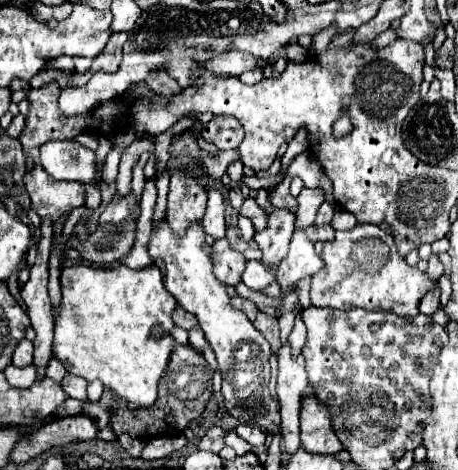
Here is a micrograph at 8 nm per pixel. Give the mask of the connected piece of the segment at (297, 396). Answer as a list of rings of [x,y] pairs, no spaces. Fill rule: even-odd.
[[[283,346],[277,354],[279,376],[277,376],[277,398],[281,404],[281,434],[283,450],[295,454],[301,446],[299,442],[299,408],[303,394],[307,390],[307,372],[303,356],[293,358],[289,346]]]

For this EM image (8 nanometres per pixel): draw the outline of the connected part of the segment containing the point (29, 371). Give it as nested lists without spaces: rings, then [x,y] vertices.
[[[7,366],[3,370],[7,382],[15,388],[29,388],[33,382],[35,382],[35,376],[37,376],[37,370],[35,366],[27,366],[27,368],[17,368],[17,366]]]

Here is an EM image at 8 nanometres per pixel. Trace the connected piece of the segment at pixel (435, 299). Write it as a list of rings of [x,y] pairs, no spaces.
[[[435,286],[433,290],[429,290],[429,294],[425,294],[425,298],[419,304],[419,312],[431,316],[435,310],[439,308],[439,288]]]

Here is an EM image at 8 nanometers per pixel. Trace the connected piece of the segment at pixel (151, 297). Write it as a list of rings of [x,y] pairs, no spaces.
[[[83,264],[69,266],[69,268],[63,268],[63,272],[61,272],[61,292],[63,292],[63,296],[61,296],[59,312],[55,316],[55,342],[53,342],[53,354],[55,354],[55,358],[65,366],[65,370],[69,374],[75,374],[75,376],[79,376],[79,378],[83,378],[87,382],[93,382],[93,380],[103,382],[103,386],[107,386],[119,398],[123,398],[129,404],[131,410],[133,408],[141,408],[141,406],[153,406],[153,400],[157,398],[159,378],[161,378],[161,374],[167,368],[167,362],[169,362],[169,356],[171,356],[171,348],[175,344],[175,340],[169,336],[169,330],[175,326],[173,320],[171,320],[171,314],[173,314],[173,310],[177,306],[175,298],[165,290],[165,286],[161,282],[159,268],[157,266],[149,266],[145,270],[133,270],[133,268],[127,268],[127,266],[119,264],[115,268],[99,268],[99,270],[95,270],[95,268],[89,268],[89,266],[83,266]]]

